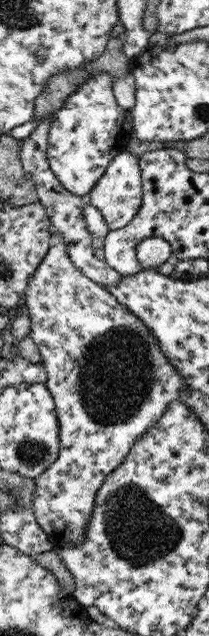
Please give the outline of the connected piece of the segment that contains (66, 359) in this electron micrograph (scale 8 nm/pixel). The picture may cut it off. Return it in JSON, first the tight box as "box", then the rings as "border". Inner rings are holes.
{"box":[21,229,187,549],"border":[[[53,229],[51,230],[50,243],[49,252],[41,261],[41,265],[35,270],[33,277],[29,280],[29,284],[27,284],[26,295],[23,297],[21,309],[31,319],[31,339],[36,343],[42,357],[42,366],[46,369],[46,381],[44,384],[50,395],[53,396],[60,427],[58,457],[35,479],[35,493],[33,493],[33,513],[36,522],[43,528],[43,533],[49,536],[51,549],[57,549],[57,546],[61,548],[65,544],[79,544],[83,540],[85,528],[87,528],[89,518],[91,518],[91,510],[93,510],[93,506],[95,505],[95,494],[97,494],[97,490],[99,490],[101,484],[105,481],[105,478],[114,469],[117,469],[118,465],[121,465],[121,462],[129,453],[135,440],[139,436],[143,436],[151,426],[157,423],[157,420],[161,418],[169,403],[177,400],[181,401],[180,392],[187,386],[187,383],[184,377],[181,377],[181,373],[177,373],[177,369],[171,365],[171,361],[165,357],[165,353],[161,351],[157,339],[145,327],[145,323],[134,313],[131,313],[124,305],[121,305],[116,297],[113,297],[113,294],[109,293],[103,285],[91,281],[84,273],[81,273],[80,269],[77,269],[76,265],[73,265],[73,262],[66,255],[66,248],[64,247],[65,239],[59,233],[55,233]]]}

